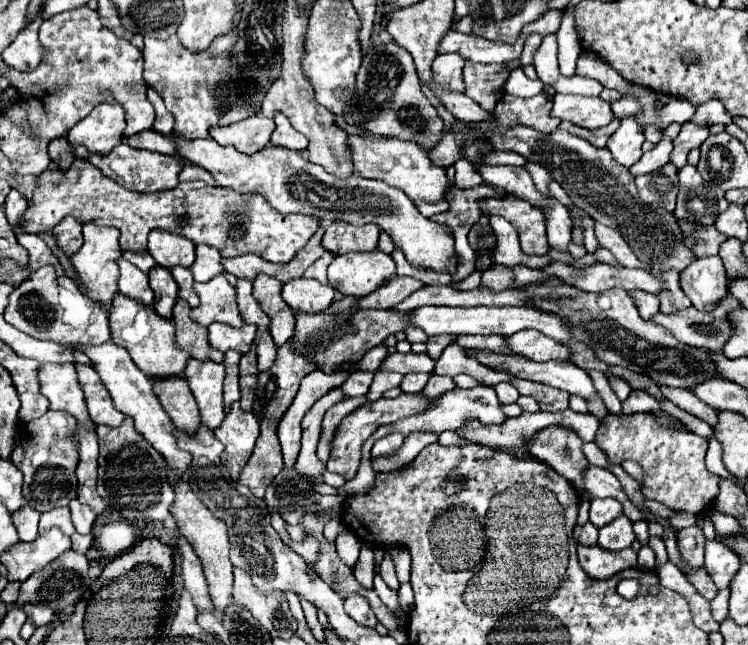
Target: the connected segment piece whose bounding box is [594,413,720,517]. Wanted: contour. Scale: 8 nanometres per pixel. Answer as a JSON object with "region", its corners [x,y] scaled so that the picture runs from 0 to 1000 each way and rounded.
{"region":[[[813,640],[802,656],[794,687],[813,705],[813,718],[829,721],[832,715],[850,715],[858,724],[861,771],[882,777],[898,792],[920,792],[930,802],[949,792],[960,767],[963,740],[949,733],[941,721],[947,681],[917,668],[904,650],[896,647],[893,659],[885,659],[872,640],[848,640],[837,647]]]}

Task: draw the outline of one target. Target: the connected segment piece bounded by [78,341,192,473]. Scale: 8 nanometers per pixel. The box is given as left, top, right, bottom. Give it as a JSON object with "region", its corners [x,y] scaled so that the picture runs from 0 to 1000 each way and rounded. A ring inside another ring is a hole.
{"region":[[[144,529],[139,535],[131,535],[131,538],[104,538],[110,541],[120,560],[123,560],[123,569],[131,575],[131,581],[136,584],[136,594],[144,600],[150,619],[152,619],[152,628],[158,637],[163,637],[166,643],[176,643],[179,656],[182,656],[182,668],[187,668],[193,674],[193,681],[209,696],[214,699],[219,709],[222,709],[222,718],[227,727],[238,730],[238,733],[246,733],[257,715],[257,709],[249,702],[249,699],[241,699],[235,693],[235,681],[233,674],[227,671],[230,665],[230,653],[227,647],[217,637],[206,606],[203,606],[203,588],[198,581],[193,581],[182,566],[179,560],[174,557],[171,544],[166,544],[166,538]]]}

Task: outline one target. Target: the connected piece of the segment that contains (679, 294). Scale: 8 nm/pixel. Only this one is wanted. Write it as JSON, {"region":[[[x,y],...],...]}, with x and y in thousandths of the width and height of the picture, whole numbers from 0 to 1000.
{"region":[[[893,417],[880,423],[882,436],[885,436],[885,451],[880,454],[882,464],[882,482],[896,485],[896,482],[909,482],[922,476],[922,464],[914,457],[914,451],[909,448],[906,439],[906,420],[904,417]]]}

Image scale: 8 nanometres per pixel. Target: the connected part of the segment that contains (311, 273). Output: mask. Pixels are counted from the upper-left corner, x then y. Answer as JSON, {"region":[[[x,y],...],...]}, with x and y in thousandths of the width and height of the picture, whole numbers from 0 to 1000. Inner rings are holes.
{"region":[[[436,389],[425,405],[420,405],[420,408],[406,420],[404,429],[409,429],[409,433],[422,433],[422,436],[428,436],[430,442],[436,442],[436,439],[439,439],[439,433],[436,433],[436,417],[439,417],[439,411],[444,408],[444,402],[447,402],[447,395],[444,395],[441,389]]]}

